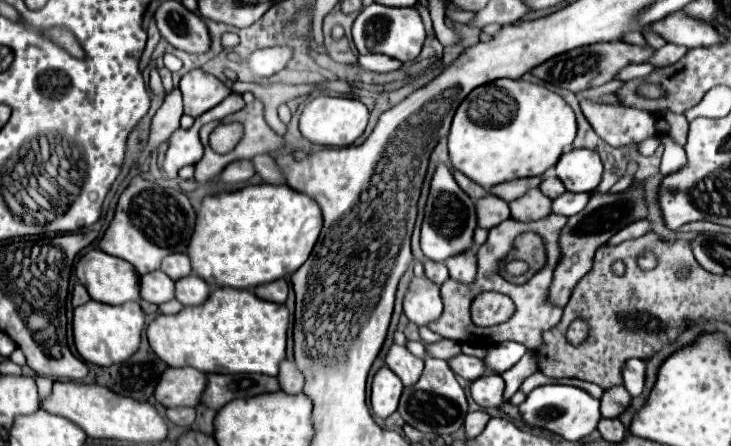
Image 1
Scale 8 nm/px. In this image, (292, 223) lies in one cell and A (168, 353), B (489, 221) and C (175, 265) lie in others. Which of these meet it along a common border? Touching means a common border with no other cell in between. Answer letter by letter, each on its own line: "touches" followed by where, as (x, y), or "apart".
A: touches (231, 288)
B: apart
C: touches (190, 262)

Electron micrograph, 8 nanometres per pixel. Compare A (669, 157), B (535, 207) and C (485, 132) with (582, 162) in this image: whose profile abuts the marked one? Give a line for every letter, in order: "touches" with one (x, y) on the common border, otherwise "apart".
A: apart
B: apart
C: touches (559, 157)

